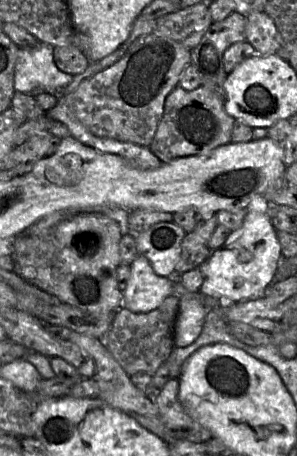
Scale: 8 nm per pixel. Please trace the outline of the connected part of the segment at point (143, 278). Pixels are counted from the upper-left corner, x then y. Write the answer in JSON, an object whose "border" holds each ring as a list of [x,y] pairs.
{"border":[[[138,254],[123,290],[122,307],[134,313],[150,312],[174,294],[174,286],[174,277],[157,275],[148,259]]]}

